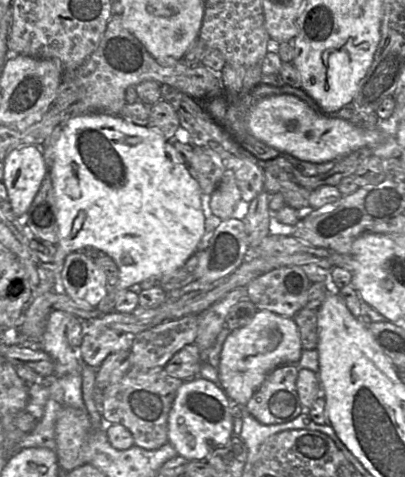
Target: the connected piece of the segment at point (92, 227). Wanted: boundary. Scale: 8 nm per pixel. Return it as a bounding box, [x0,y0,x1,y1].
[18,112,205,340]

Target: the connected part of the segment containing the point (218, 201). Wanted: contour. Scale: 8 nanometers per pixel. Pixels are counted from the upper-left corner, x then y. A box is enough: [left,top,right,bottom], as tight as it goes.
[207,171,242,220]

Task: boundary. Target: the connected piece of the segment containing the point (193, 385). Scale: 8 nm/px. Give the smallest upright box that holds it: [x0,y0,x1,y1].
[168,377,233,461]

